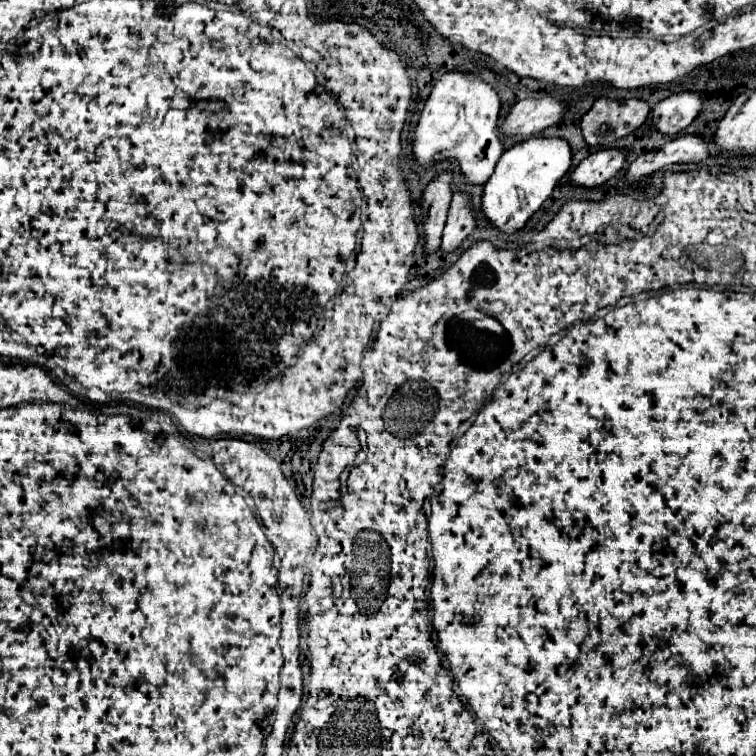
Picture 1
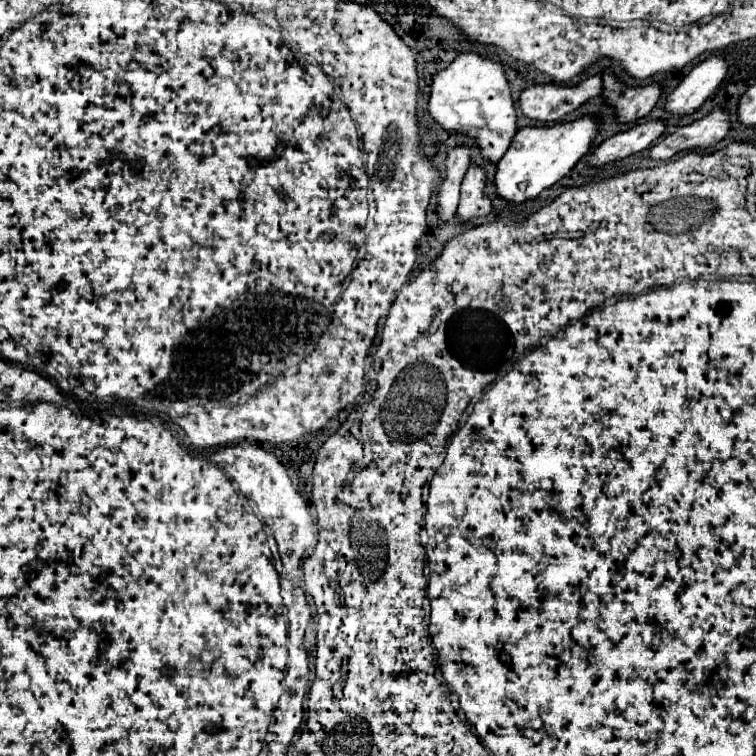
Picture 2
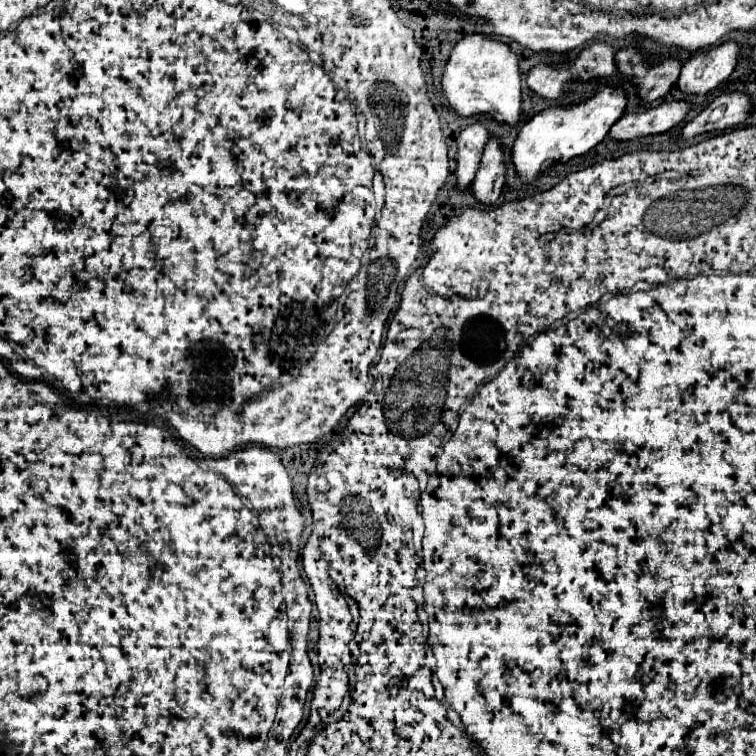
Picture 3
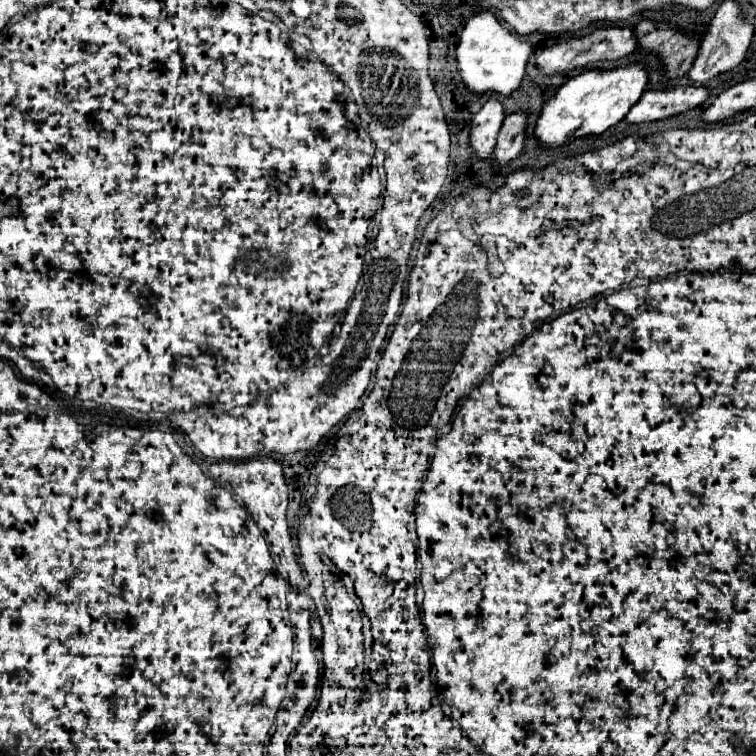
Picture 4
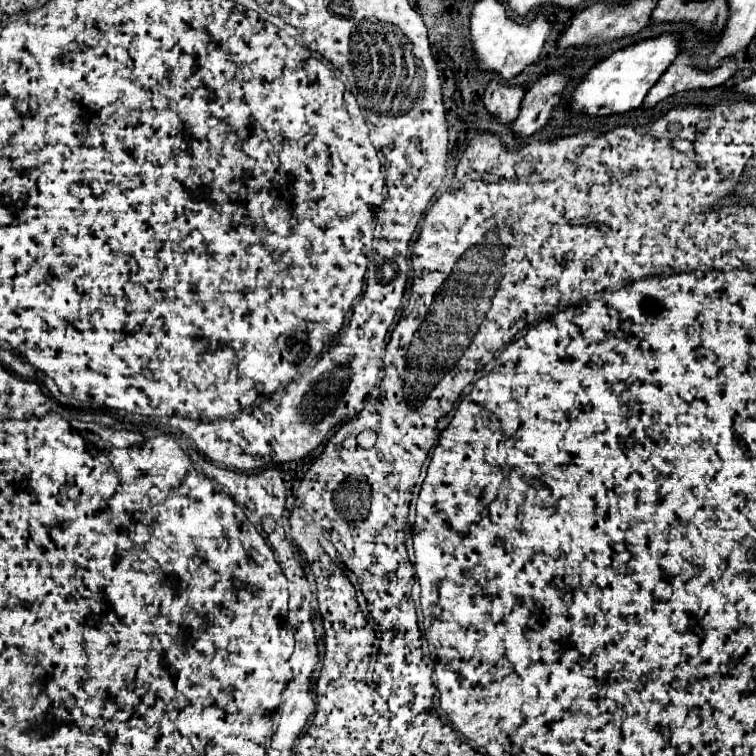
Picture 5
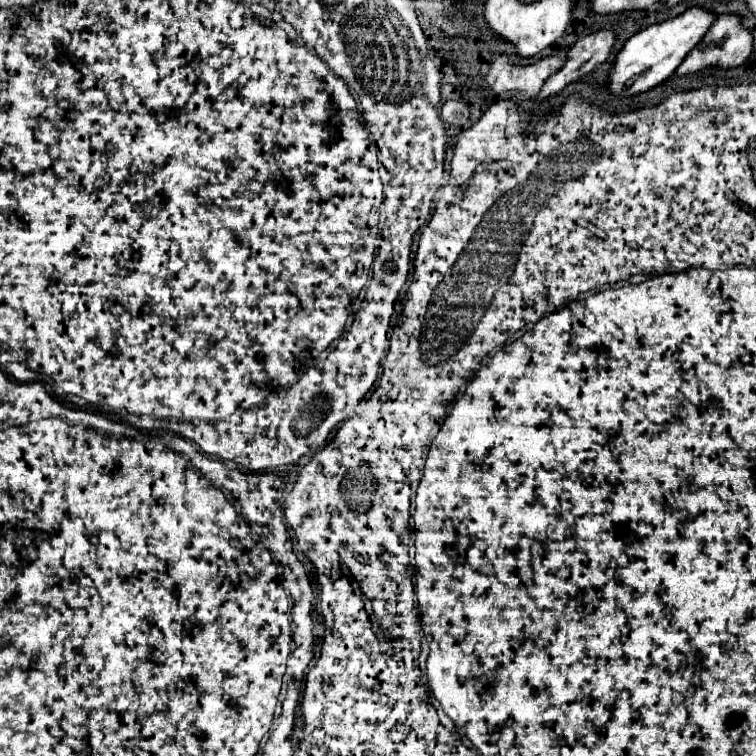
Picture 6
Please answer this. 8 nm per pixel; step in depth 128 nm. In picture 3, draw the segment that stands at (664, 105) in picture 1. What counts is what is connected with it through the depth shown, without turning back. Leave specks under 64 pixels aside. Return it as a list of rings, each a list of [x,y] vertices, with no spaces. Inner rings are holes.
[[[728,40],[724,44],[712,46],[706,52],[694,54],[682,66],[676,86],[686,94],[710,92],[734,72],[738,64],[738,52],[740,52],[740,44],[736,40]]]

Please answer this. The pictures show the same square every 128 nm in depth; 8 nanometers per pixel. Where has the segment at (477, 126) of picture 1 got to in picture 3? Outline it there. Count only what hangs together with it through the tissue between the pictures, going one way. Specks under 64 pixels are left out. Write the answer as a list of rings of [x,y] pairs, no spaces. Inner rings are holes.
[[[464,34],[454,46],[442,78],[442,88],[450,106],[460,116],[492,114],[498,122],[508,122],[514,126],[522,106],[518,62],[518,54],[512,52],[506,42],[488,38],[486,34]]]

